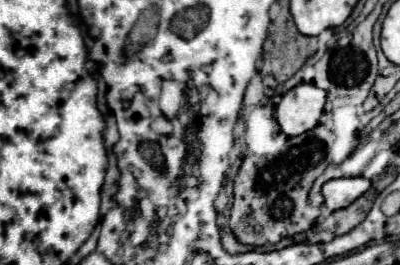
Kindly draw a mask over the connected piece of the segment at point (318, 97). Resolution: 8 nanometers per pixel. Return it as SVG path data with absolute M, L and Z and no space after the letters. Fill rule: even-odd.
M301 83L287 91L277 105L277 121L281 131L289 137L311 131L323 115L325 97L327 93L323 93L323 89L309 83Z

